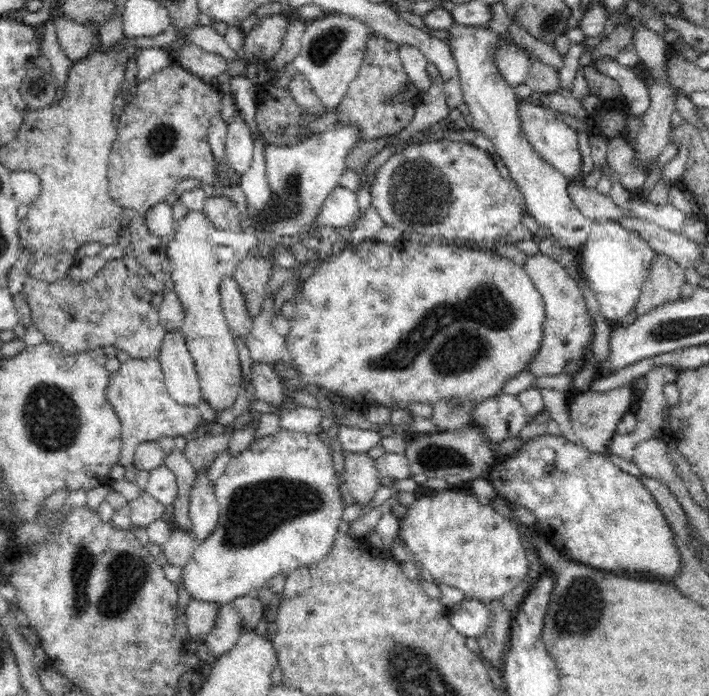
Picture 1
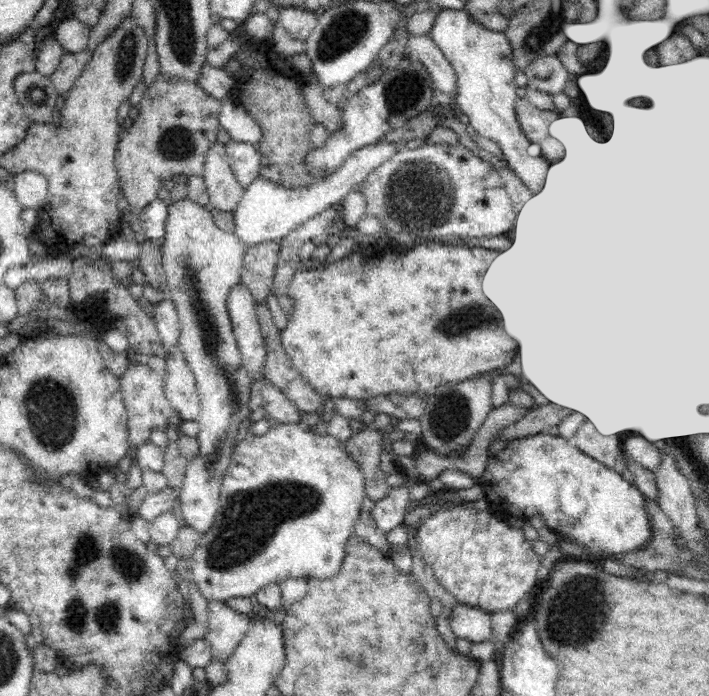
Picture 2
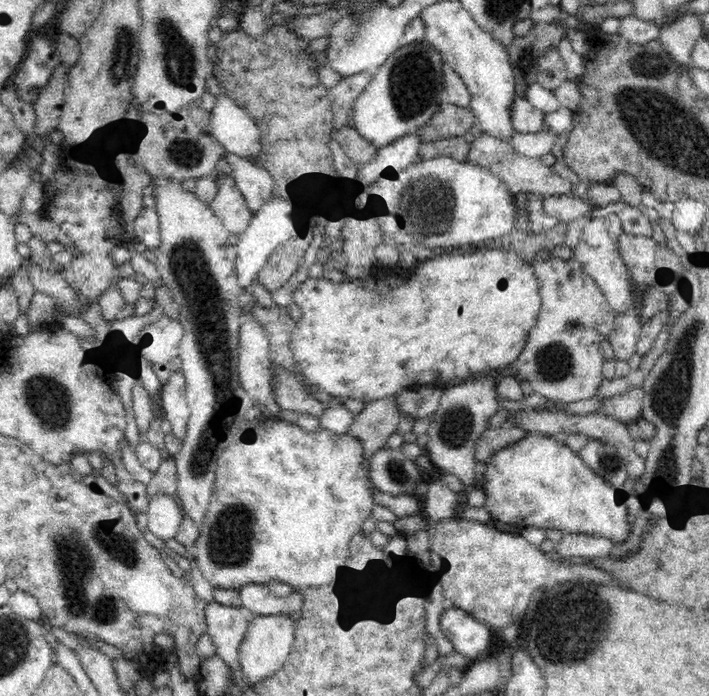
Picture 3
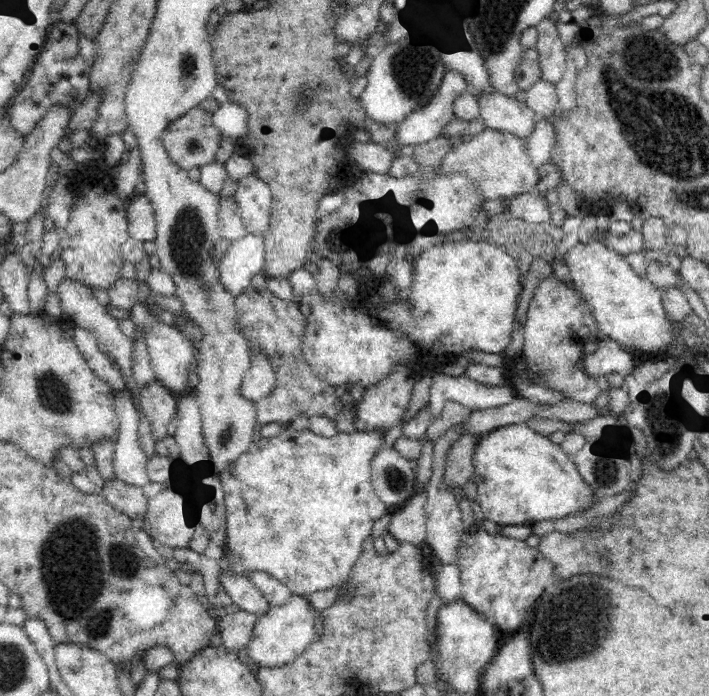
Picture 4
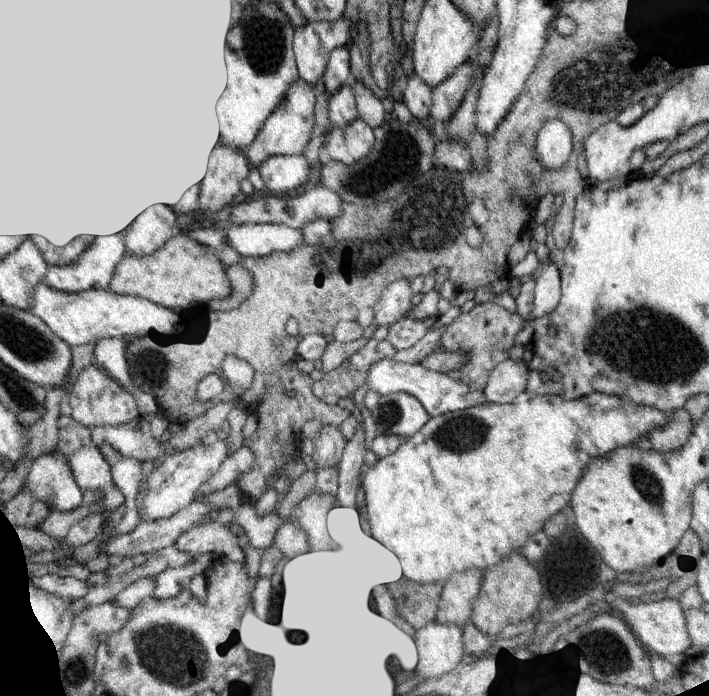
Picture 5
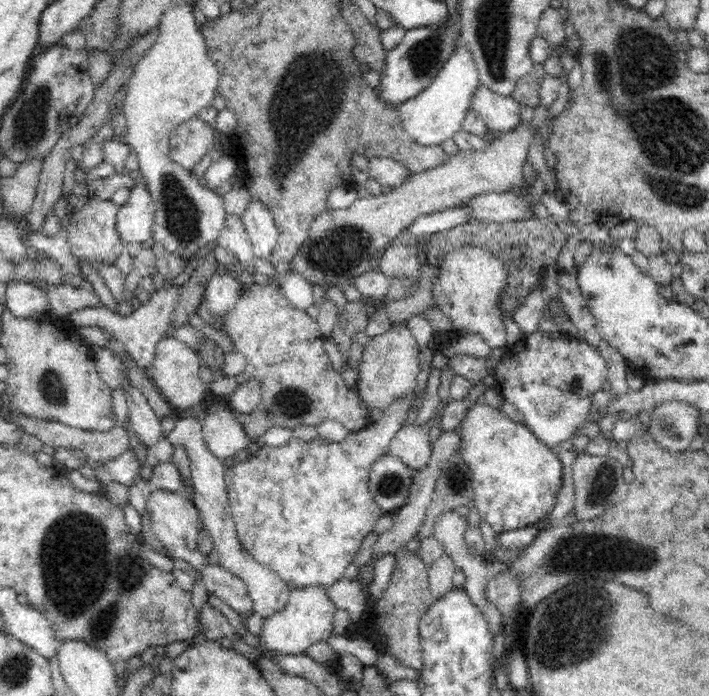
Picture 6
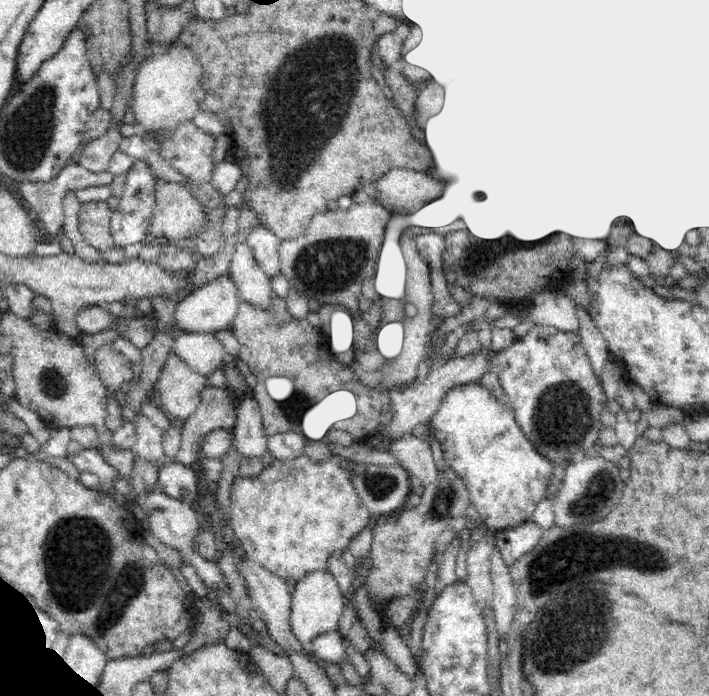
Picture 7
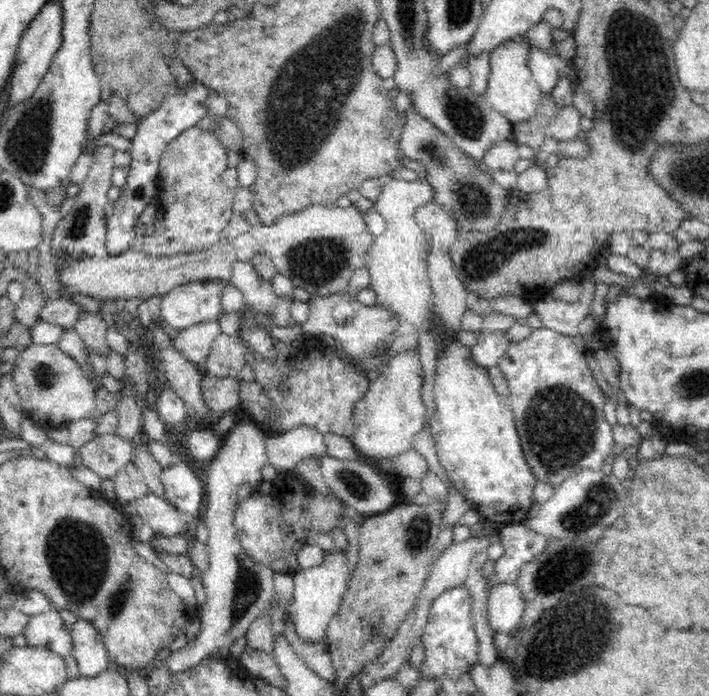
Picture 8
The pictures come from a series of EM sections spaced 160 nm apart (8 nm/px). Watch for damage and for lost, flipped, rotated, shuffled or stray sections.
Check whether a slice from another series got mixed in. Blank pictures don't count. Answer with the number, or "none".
5

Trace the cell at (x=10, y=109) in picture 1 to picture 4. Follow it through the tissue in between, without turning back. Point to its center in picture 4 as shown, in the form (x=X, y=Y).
(x=3, y=144)

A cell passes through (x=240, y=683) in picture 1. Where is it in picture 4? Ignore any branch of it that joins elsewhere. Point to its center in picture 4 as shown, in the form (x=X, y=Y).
(x=282, y=633)

